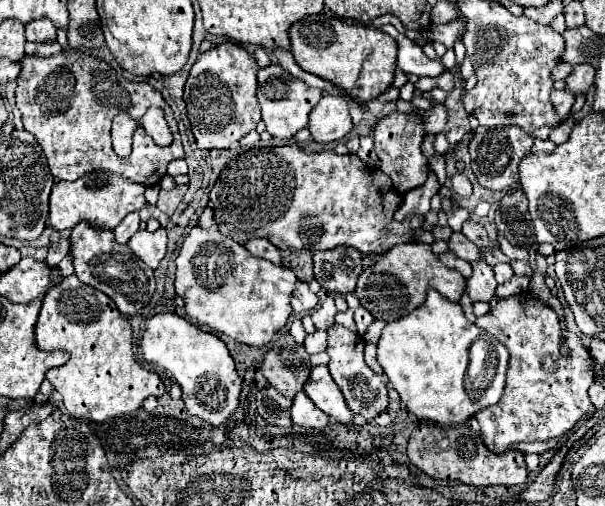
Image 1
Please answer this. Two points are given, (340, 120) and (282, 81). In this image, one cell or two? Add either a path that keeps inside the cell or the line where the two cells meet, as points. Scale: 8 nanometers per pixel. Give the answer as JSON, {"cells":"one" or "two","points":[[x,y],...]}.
{"cells":"two","points":[[307,128],[309,123],[309,114],[311,113],[311,110],[313,110],[313,108],[320,102],[320,99],[323,96]]}

